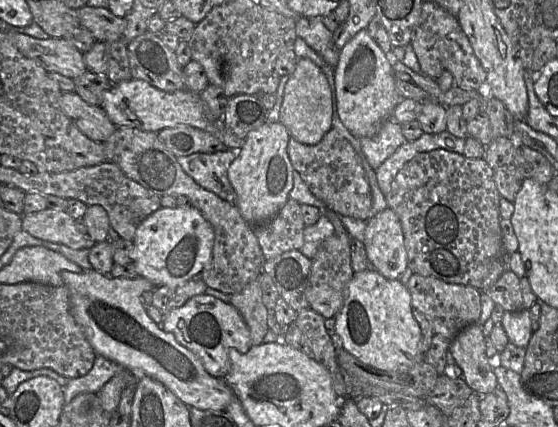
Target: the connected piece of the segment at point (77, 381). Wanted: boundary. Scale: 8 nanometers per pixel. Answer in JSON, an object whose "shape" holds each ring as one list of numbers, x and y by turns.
{"shape":[[97,355,92,369,82,377,73,378,62,387,64,399,69,403,75,396,83,393,96,393,123,369,119,364]]}

